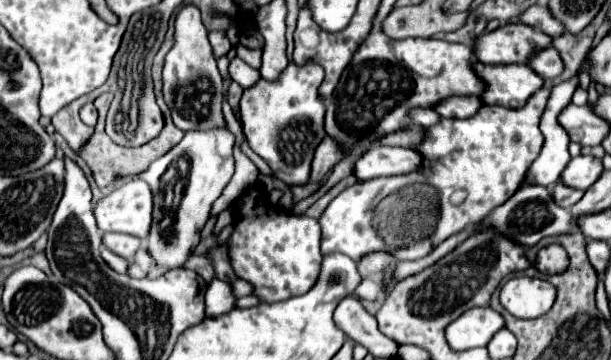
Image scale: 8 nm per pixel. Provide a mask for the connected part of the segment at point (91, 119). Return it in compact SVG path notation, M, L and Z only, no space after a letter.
M86 104L82 110L80 110L80 118L84 124L88 126L96 126L96 120L98 120L98 110L94 104Z

